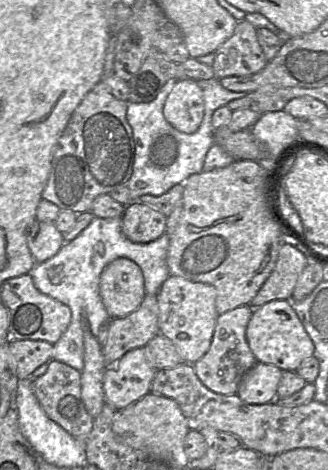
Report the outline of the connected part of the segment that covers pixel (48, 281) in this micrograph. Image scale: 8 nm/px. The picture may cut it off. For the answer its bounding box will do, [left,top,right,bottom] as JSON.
[29,217,170,371]

